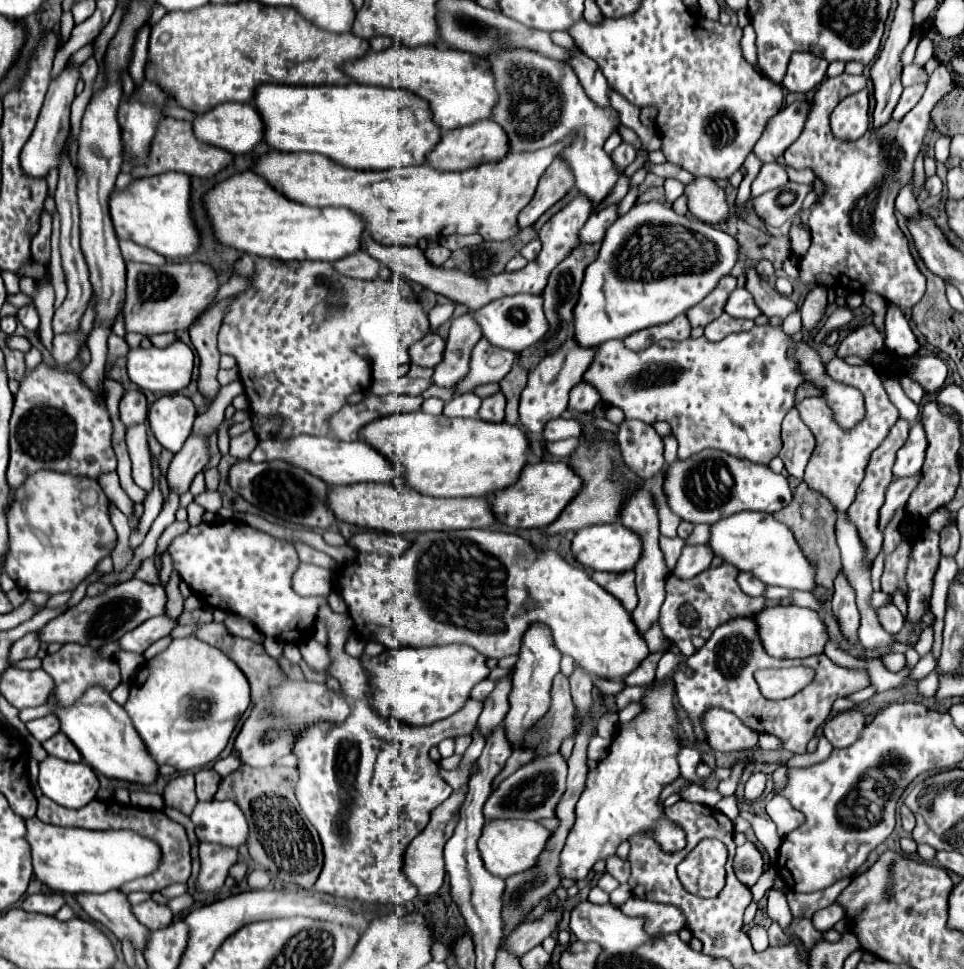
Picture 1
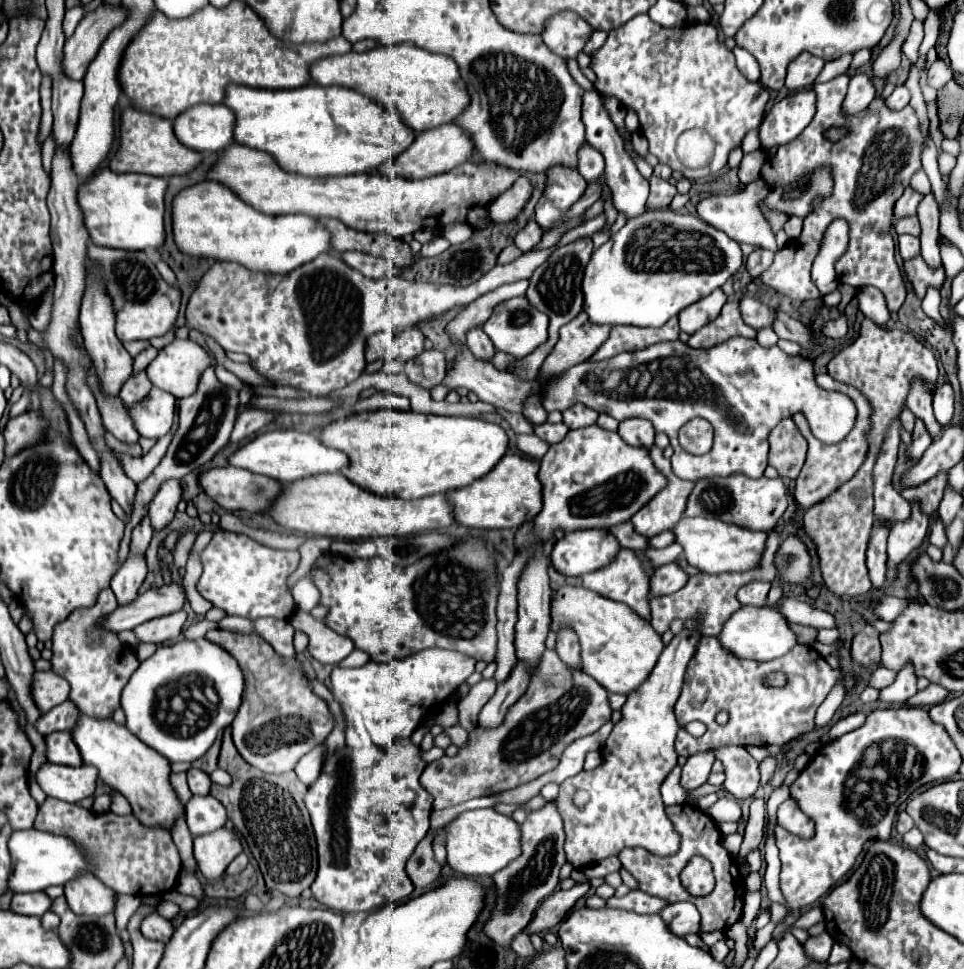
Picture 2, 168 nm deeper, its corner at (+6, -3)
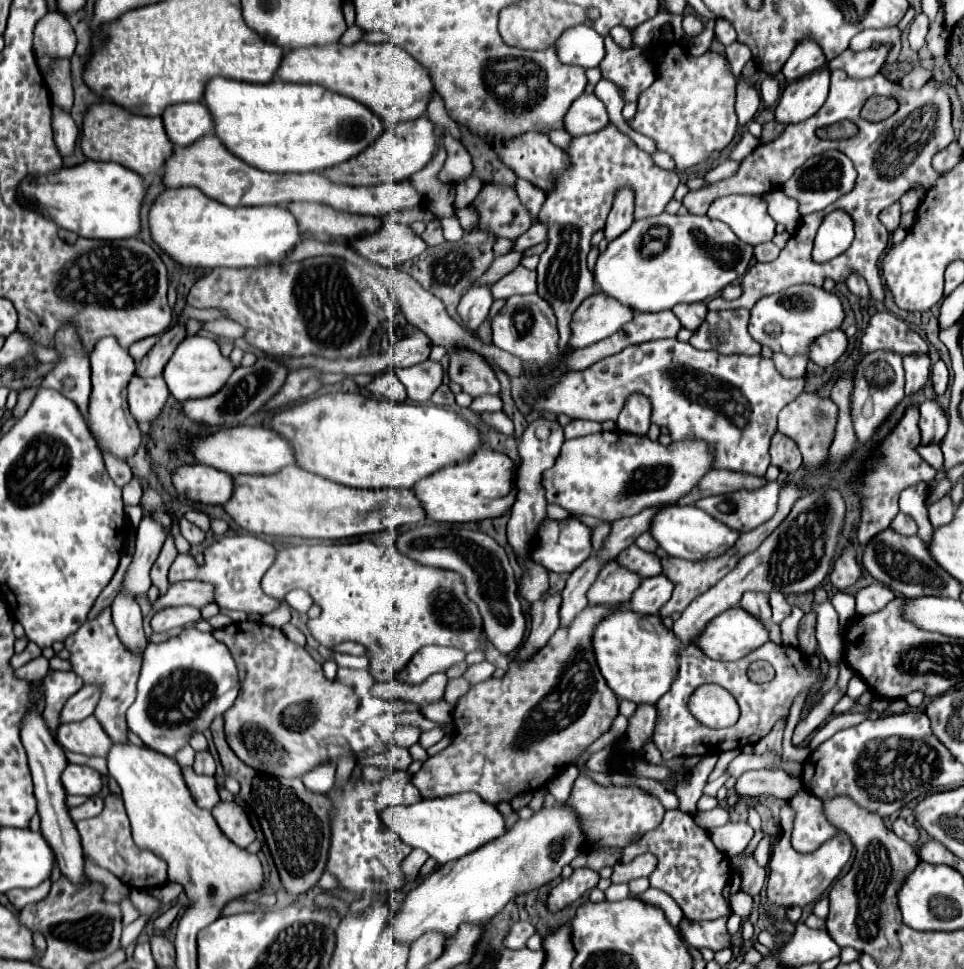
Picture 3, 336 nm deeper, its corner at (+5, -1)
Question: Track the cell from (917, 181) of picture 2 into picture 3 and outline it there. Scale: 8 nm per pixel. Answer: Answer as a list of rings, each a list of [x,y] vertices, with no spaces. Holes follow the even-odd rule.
[[[910,189],[910,191],[900,199],[900,203],[902,203],[902,213],[916,211],[916,209],[918,209],[918,205],[920,205],[920,201],[922,201],[922,197],[924,197],[924,191]]]

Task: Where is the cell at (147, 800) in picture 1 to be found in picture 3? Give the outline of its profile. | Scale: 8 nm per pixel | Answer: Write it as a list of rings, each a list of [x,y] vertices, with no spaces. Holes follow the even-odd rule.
[[[90,797],[84,805],[70,809],[70,817],[72,817],[74,821],[90,819],[90,817],[100,815],[100,811],[102,811],[102,809],[104,809],[104,799],[100,799],[100,797]]]

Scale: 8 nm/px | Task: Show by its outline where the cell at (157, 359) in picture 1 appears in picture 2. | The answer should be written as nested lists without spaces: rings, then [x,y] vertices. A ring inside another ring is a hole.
[[[173,339],[149,363],[147,375],[151,383],[177,399],[193,395],[199,375],[211,365],[211,355],[205,347],[191,339]]]

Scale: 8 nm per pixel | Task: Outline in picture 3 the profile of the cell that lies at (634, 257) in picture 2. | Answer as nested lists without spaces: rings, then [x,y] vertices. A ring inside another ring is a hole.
[[[660,213],[654,217],[638,219],[628,231],[608,243],[608,247],[598,255],[594,265],[594,283],[596,289],[630,307],[636,313],[658,313],[672,309],[678,303],[696,303],[716,297],[726,285],[740,279],[752,259],[752,247],[740,241],[732,229],[720,221],[714,221],[706,215],[670,215]]]

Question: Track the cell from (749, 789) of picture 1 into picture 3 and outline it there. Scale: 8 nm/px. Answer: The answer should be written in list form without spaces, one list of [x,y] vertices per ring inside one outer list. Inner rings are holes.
[[[776,725],[776,729],[772,733],[768,733],[768,737],[760,739],[760,743],[754,745],[754,753],[756,755],[764,755],[768,751],[772,753],[782,753],[782,731],[784,731],[784,725]]]

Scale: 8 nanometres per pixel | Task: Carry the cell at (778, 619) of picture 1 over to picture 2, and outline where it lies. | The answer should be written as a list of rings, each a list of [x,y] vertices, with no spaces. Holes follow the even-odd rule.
[[[745,605],[739,611],[735,611],[723,625],[717,639],[723,649],[731,651],[731,655],[739,659],[755,659],[755,661],[769,661],[781,657],[797,645],[797,637],[789,629],[785,617],[777,609],[771,609],[767,605],[765,607]]]

